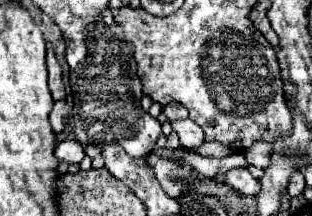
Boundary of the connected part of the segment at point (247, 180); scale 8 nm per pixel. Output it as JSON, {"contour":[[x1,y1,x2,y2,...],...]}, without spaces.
{"contour":[[230,169,226,173,226,185,240,195,256,195,260,191,260,183,248,173,248,169]]}

